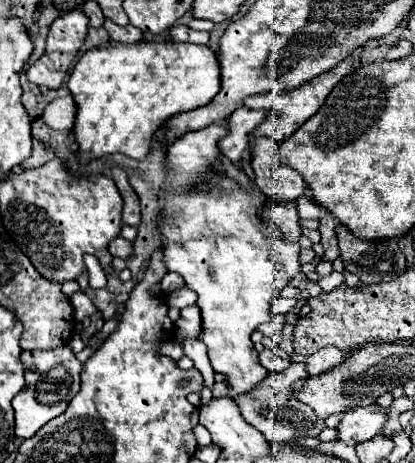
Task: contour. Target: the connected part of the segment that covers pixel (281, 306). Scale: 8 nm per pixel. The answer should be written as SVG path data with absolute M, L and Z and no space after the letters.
M277 296L275 300L273 300L273 304L271 304L271 312L273 314L285 314L285 312L289 312L293 306L297 304L297 300L295 298L281 298L281 296Z

